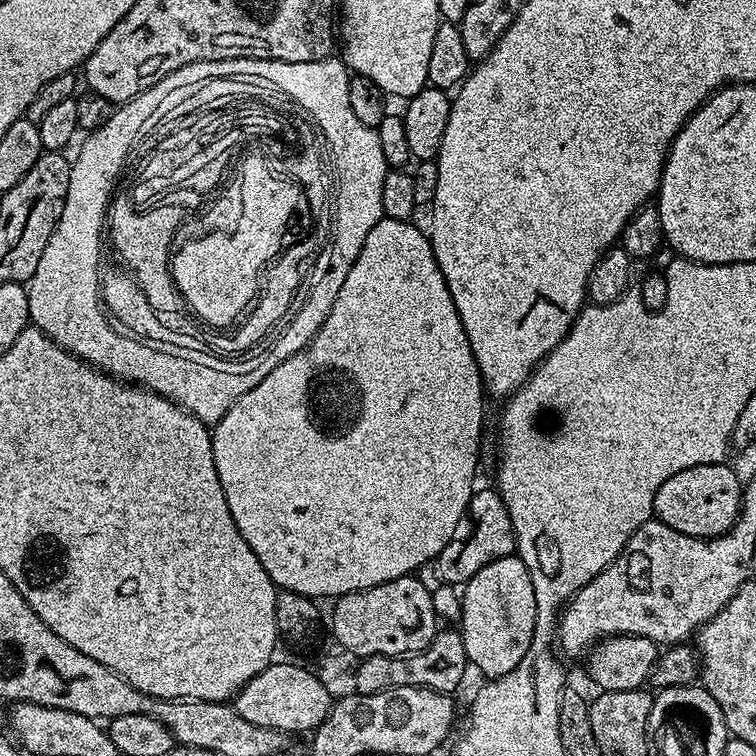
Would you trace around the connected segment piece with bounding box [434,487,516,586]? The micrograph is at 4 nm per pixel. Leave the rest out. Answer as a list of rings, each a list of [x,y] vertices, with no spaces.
[[[488,488],[472,492],[466,510],[458,518],[458,526],[450,542],[446,542],[444,549],[436,556],[434,569],[445,584],[463,586],[470,578],[474,578],[474,574],[478,574],[478,570],[482,570],[482,566],[490,566],[490,562],[516,552],[516,535],[506,502],[502,502],[499,492]]]

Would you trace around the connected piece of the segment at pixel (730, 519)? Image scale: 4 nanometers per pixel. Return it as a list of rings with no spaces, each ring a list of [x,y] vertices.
[[[727,463],[690,466],[666,478],[654,494],[652,510],[655,519],[670,526],[670,530],[697,538],[720,536],[731,530],[740,517],[742,480],[736,477],[734,469],[728,467]]]

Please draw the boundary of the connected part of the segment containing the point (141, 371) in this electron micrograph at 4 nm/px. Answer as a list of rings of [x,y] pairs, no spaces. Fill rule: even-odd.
[[[340,58],[310,62],[207,60],[187,64],[182,66],[182,70],[174,70],[174,74],[154,82],[154,86],[142,90],[142,94],[119,105],[101,128],[91,129],[85,135],[88,137],[84,141],[83,139],[79,141],[80,149],[77,150],[76,156],[71,157],[70,190],[66,190],[66,202],[62,206],[62,214],[54,226],[54,234],[50,234],[50,242],[46,242],[46,250],[42,250],[42,258],[38,262],[40,269],[26,284],[30,314],[34,318],[35,327],[41,328],[58,347],[65,348],[71,356],[85,360],[93,368],[129,384],[149,388],[150,391],[185,408],[203,424],[216,425],[226,414],[226,410],[230,410],[230,406],[234,406],[234,402],[238,402],[238,398],[242,398],[246,390],[258,386],[258,382],[262,382],[262,378],[266,378],[266,374],[274,370],[278,362],[282,362],[287,356],[298,354],[301,348],[308,347],[309,342],[322,326],[322,322],[326,322],[330,314],[330,306],[334,306],[334,298],[338,298],[338,289],[342,287],[342,282],[346,282],[346,274],[350,274],[350,266],[354,266],[354,258],[358,258],[362,245],[366,243],[366,234],[374,230],[377,222],[385,219],[382,210],[382,182],[390,169],[386,158],[382,158],[382,145],[378,142],[375,128],[362,126],[362,122],[358,122],[358,118],[354,115],[354,110],[350,110],[349,75],[348,65]],[[215,84],[251,86],[258,92],[269,92],[273,86],[278,86],[281,97],[280,124],[276,124],[276,132],[293,130],[312,132],[312,180],[308,180],[308,136],[305,134],[304,144],[300,144],[300,156],[296,156],[296,160],[304,160],[304,164],[296,164],[296,168],[284,168],[284,176],[280,176],[280,196],[264,196],[268,204],[276,204],[276,208],[264,208],[264,220],[276,220],[276,224],[264,224],[264,228],[284,228],[284,232],[288,232],[284,240],[292,240],[292,248],[280,248],[280,244],[272,244],[272,240],[264,240],[264,236],[272,236],[272,232],[196,232],[196,236],[192,236],[192,240],[184,244],[184,252],[176,256],[176,268],[168,268],[168,256],[172,256],[172,248],[180,248],[176,240],[168,240],[168,228],[172,228],[172,236],[180,236],[176,228],[196,228],[196,204],[200,204],[200,192],[172,192],[172,188],[168,188],[168,192],[156,192],[156,200],[160,200],[160,196],[180,196],[180,200],[164,200],[164,204],[176,204],[176,212],[172,212],[172,224],[168,224],[164,216],[144,216],[144,212],[136,212],[136,204],[132,204],[132,208],[124,208],[124,204],[128,204],[128,196],[124,196],[124,192],[112,192],[112,176],[124,176],[124,172],[132,172],[132,168],[128,168],[128,164],[132,164],[128,156],[132,156],[136,148],[128,148],[128,144],[140,144],[140,140],[144,140],[144,132],[152,136],[152,124],[164,124],[164,132],[168,132],[168,128],[176,128],[179,120],[188,120],[190,112],[192,116],[203,116],[203,103],[196,102],[189,112],[184,103],[187,102],[188,95],[202,97],[202,100],[217,100],[217,93],[212,91]],[[288,180],[304,180],[304,184],[292,184],[292,188],[304,188],[304,192],[288,192]],[[284,200],[292,200],[296,208],[284,208]]]

